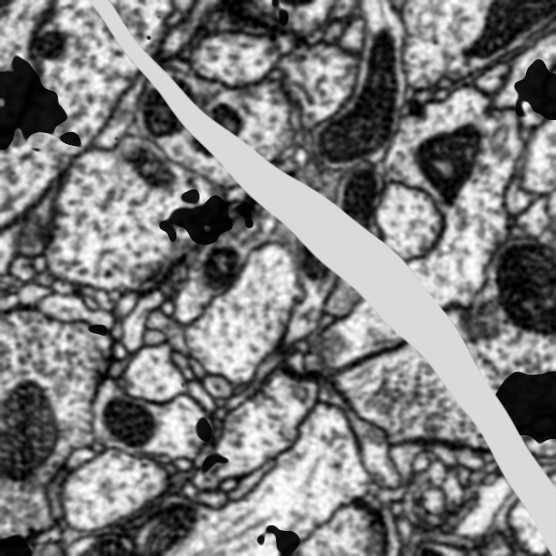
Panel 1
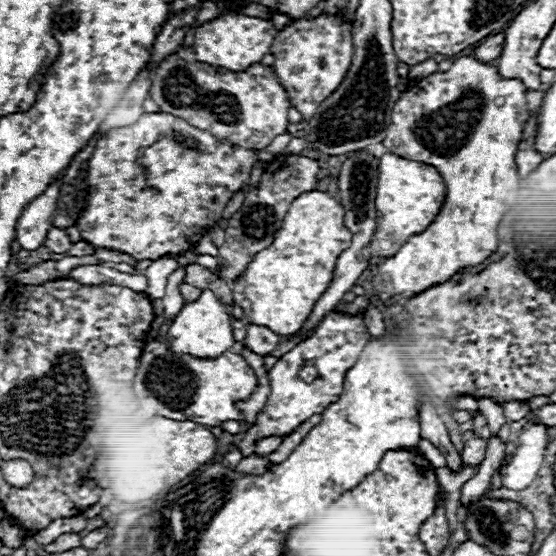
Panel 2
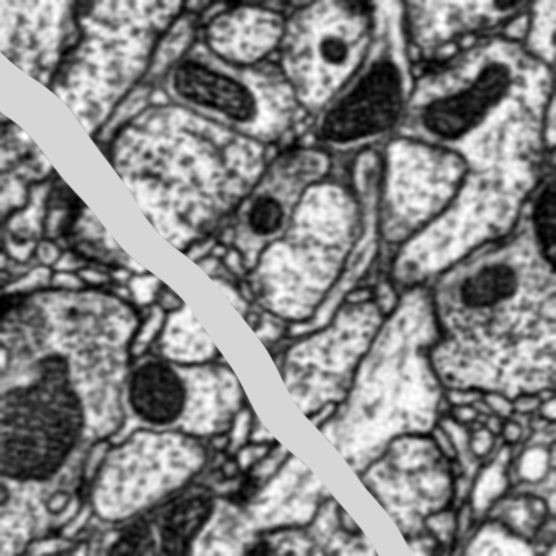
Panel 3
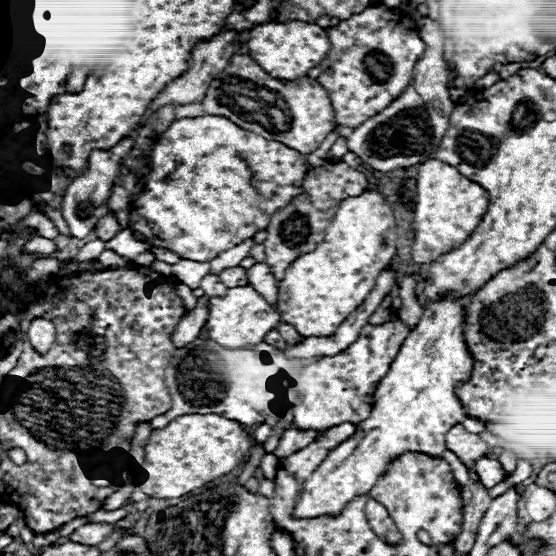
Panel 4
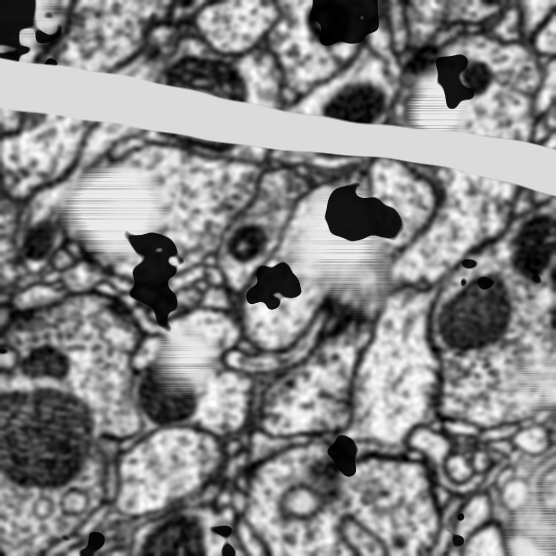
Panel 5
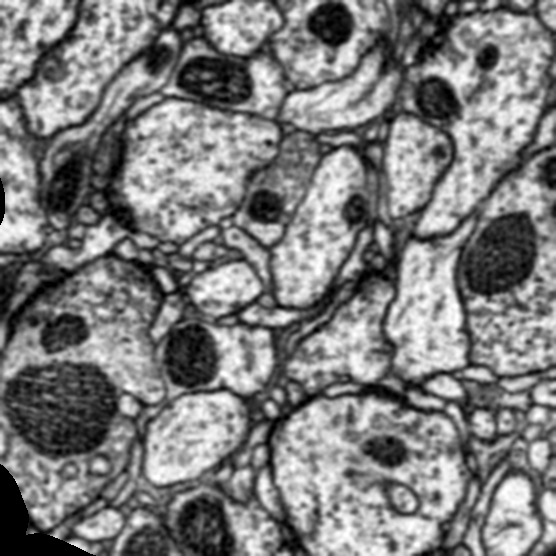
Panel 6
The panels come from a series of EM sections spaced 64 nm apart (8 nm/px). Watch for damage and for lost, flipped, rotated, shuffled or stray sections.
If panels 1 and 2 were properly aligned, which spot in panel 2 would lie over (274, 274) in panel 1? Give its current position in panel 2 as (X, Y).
(317, 222)

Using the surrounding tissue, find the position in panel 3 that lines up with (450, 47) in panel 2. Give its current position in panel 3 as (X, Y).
(469, 31)

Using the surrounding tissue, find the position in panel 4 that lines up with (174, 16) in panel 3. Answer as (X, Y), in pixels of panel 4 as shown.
(218, 24)

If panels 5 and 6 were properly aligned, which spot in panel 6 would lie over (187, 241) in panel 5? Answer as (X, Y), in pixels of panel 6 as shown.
(207, 197)

